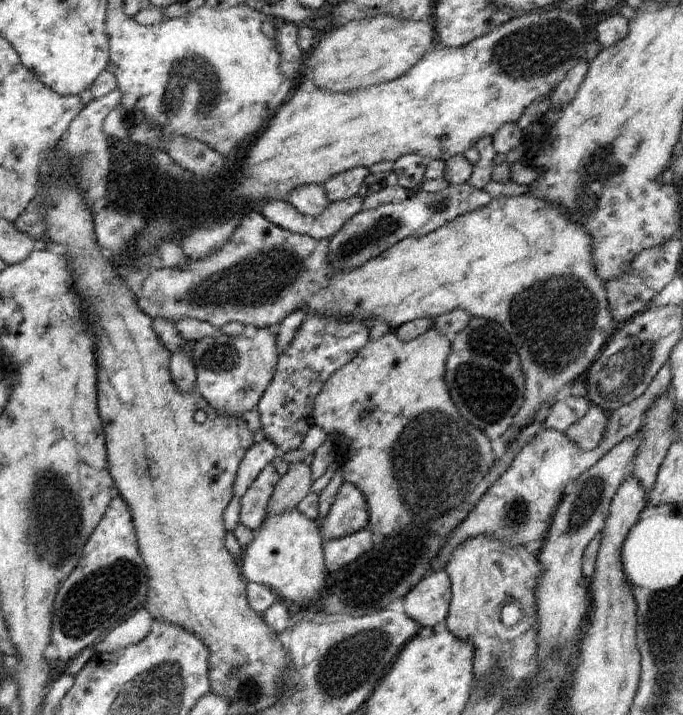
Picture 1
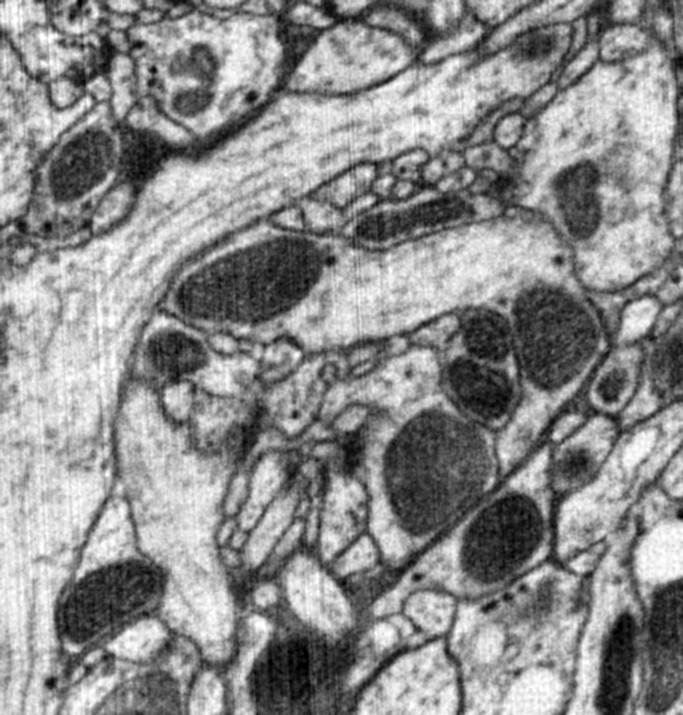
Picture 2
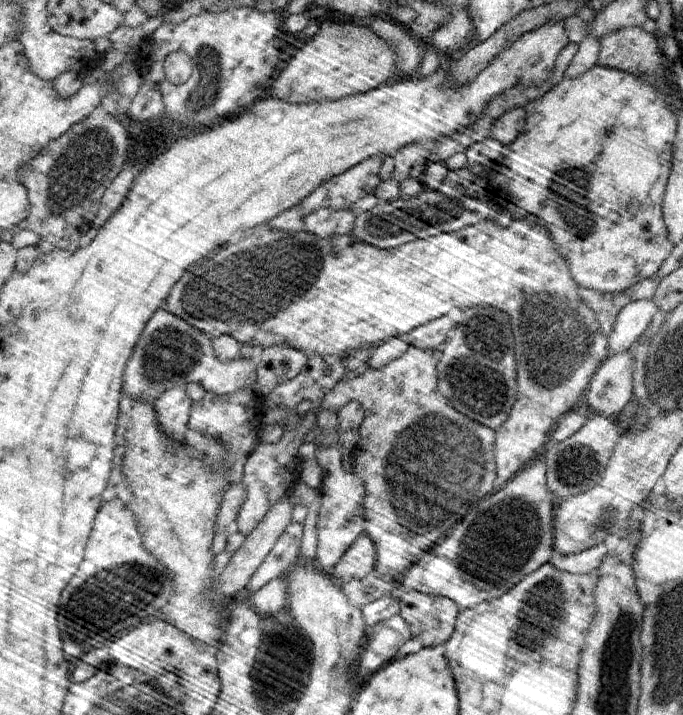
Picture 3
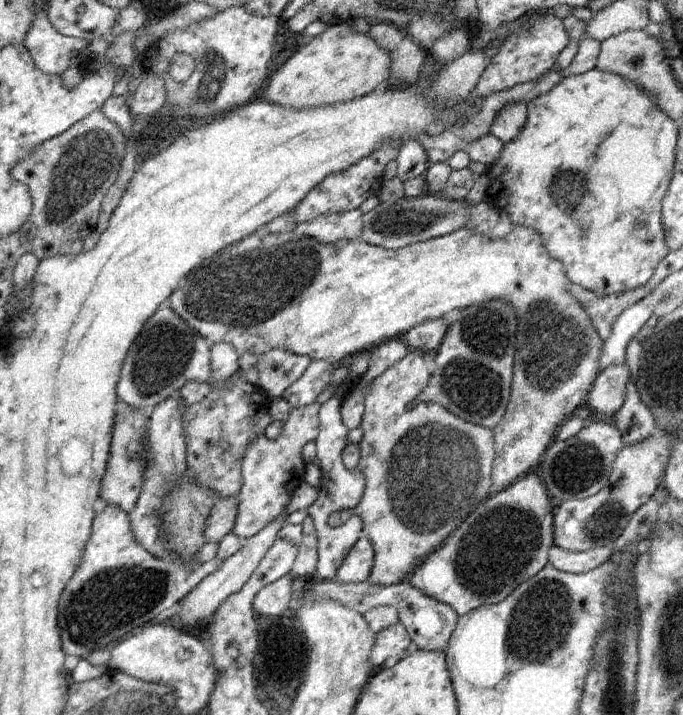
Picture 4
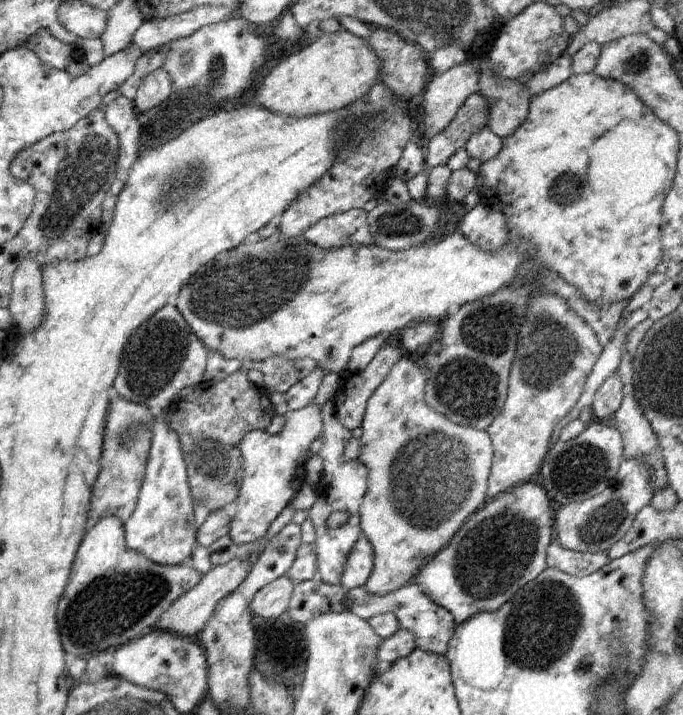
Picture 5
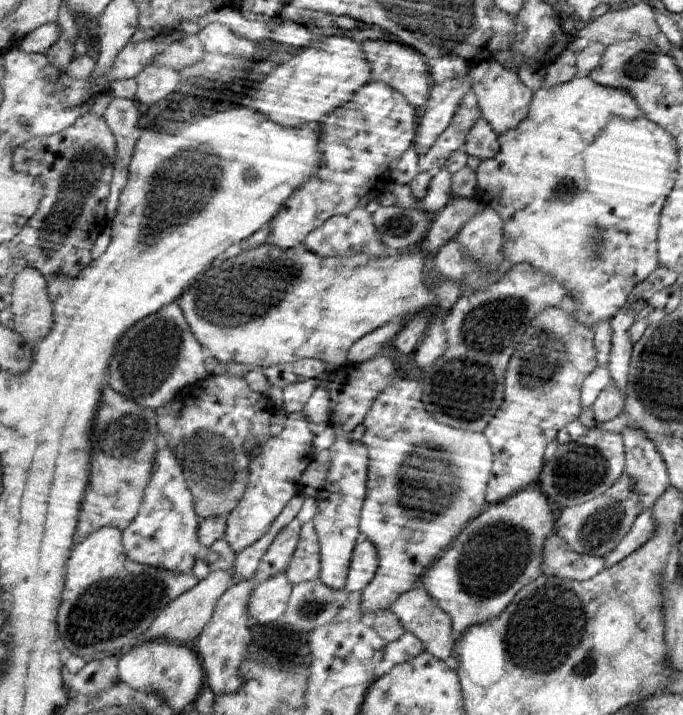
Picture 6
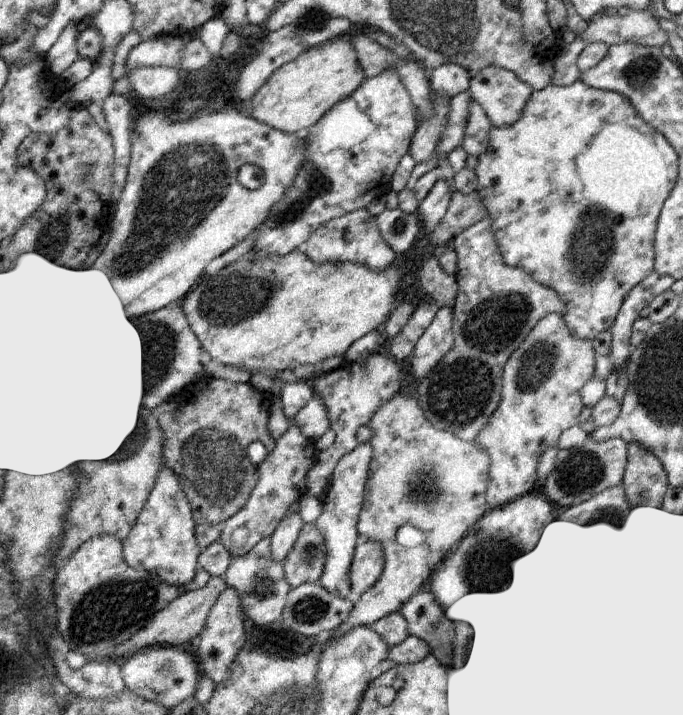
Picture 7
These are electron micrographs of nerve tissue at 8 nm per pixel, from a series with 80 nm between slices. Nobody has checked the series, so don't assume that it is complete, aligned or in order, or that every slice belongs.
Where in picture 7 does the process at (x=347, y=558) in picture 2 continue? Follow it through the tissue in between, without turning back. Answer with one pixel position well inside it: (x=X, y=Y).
(x=368, y=564)

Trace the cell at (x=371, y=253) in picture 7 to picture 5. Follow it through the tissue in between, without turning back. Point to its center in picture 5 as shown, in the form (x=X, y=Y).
(x=350, y=228)

